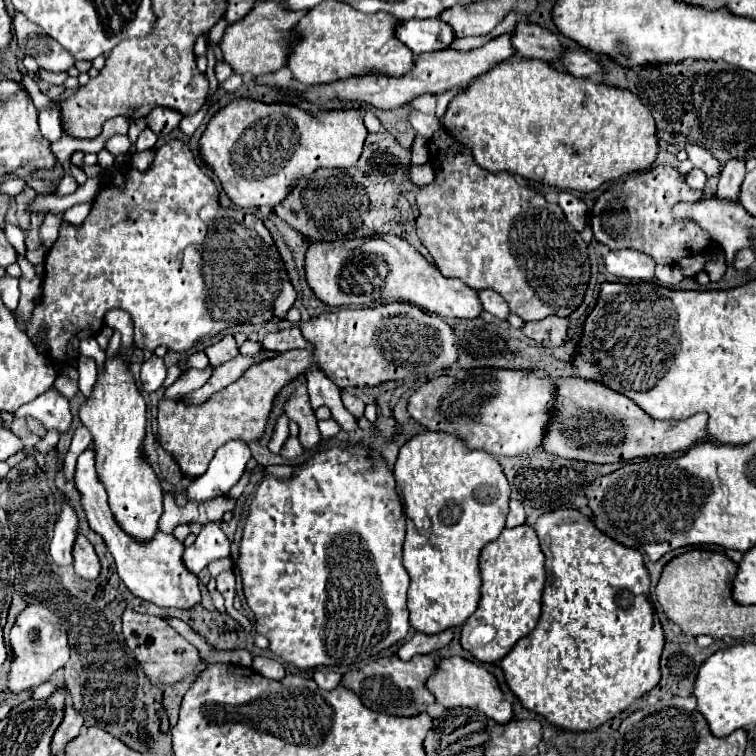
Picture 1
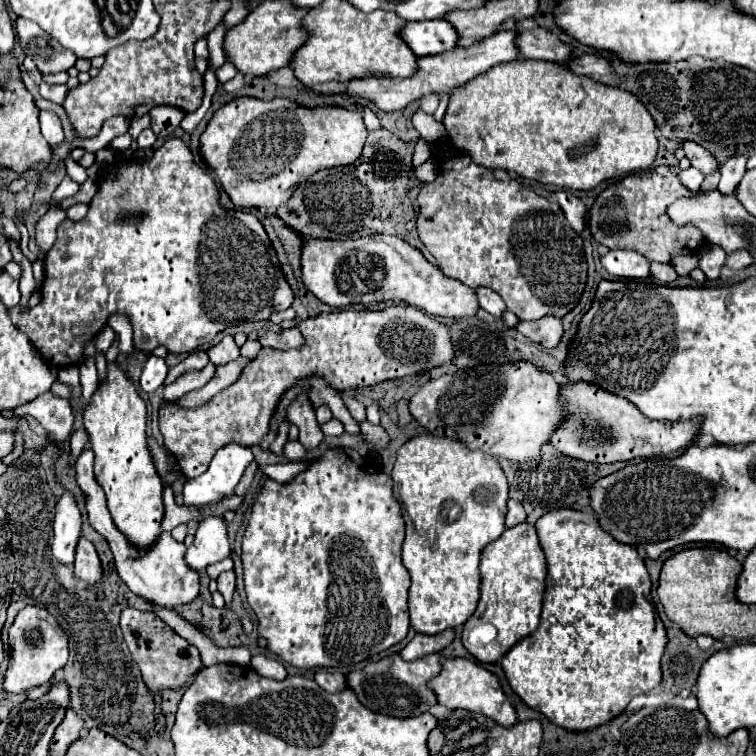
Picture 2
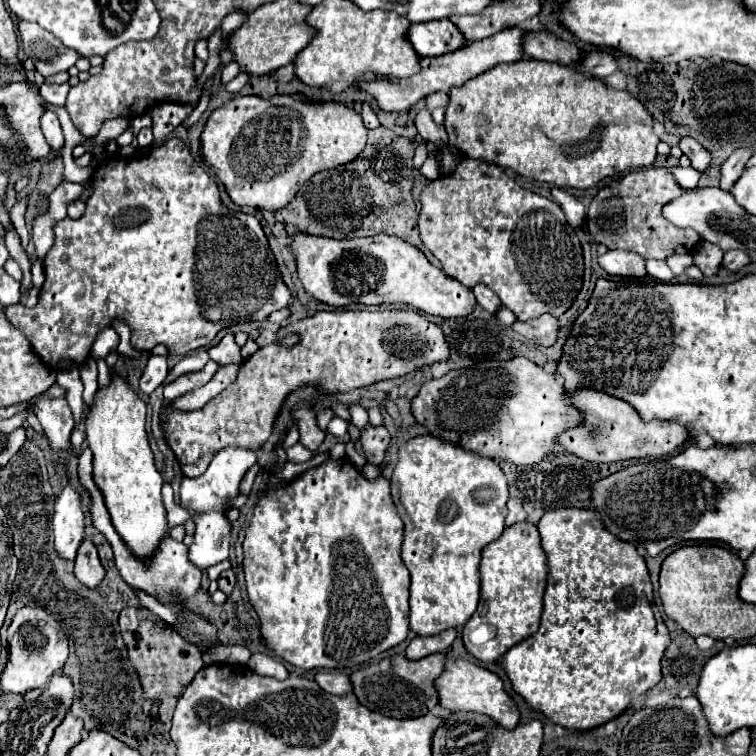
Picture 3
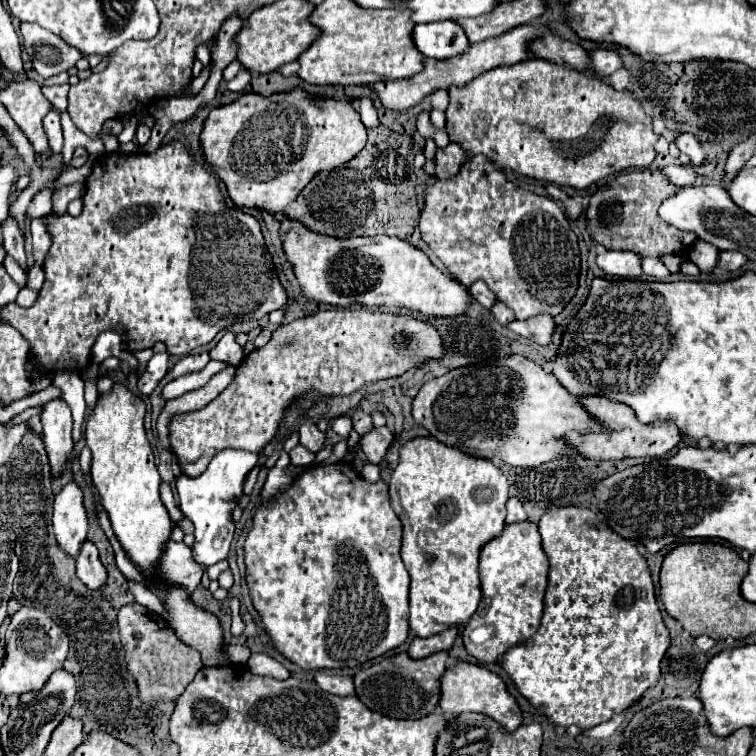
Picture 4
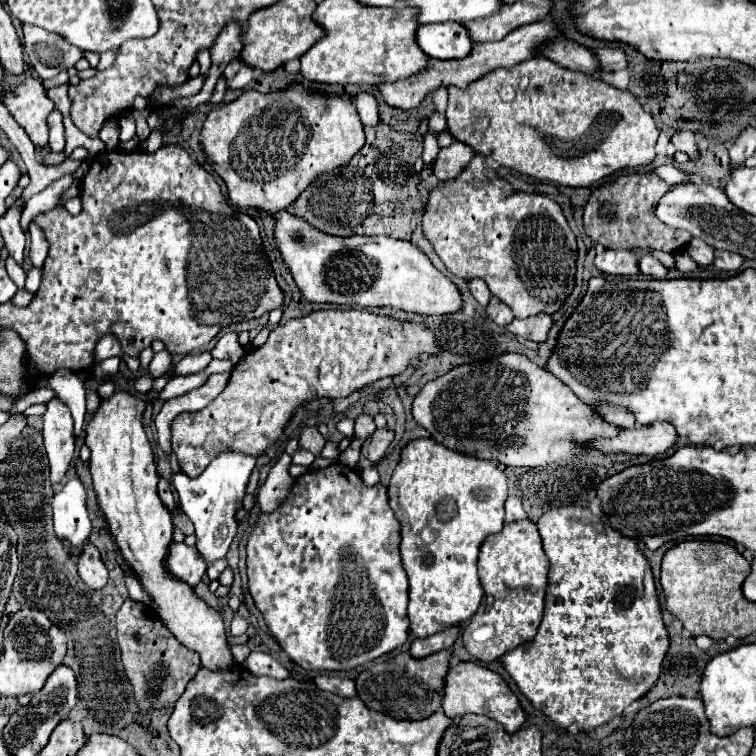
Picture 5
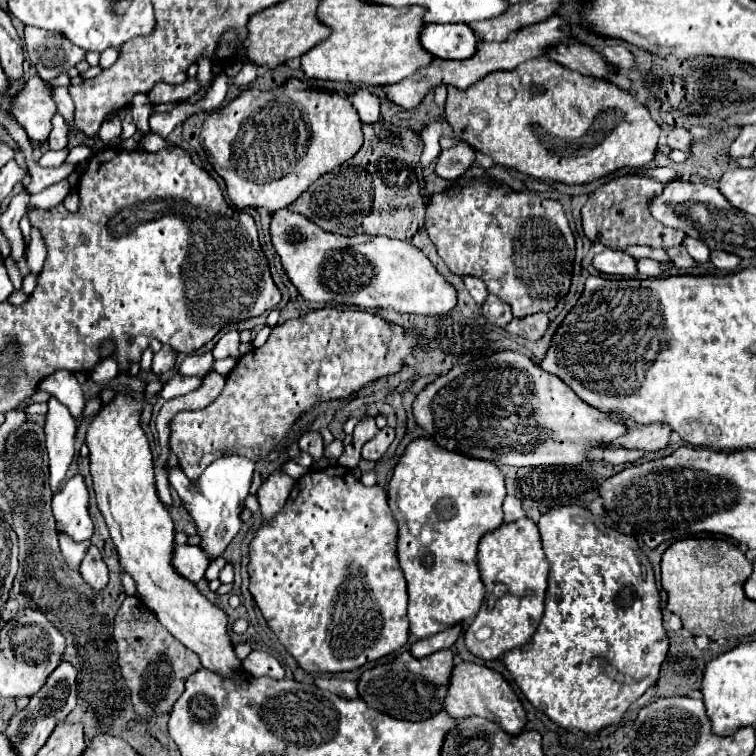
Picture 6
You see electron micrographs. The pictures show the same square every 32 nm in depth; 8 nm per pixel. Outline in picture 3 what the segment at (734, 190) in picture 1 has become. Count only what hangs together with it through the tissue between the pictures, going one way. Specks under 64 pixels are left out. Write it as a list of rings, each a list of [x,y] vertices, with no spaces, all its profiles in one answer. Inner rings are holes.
[[[738,148],[730,154],[730,158],[722,164],[722,176],[720,176],[720,188],[724,192],[730,192],[732,184],[736,184],[736,180],[742,176],[748,158],[752,156],[752,152],[748,148]]]

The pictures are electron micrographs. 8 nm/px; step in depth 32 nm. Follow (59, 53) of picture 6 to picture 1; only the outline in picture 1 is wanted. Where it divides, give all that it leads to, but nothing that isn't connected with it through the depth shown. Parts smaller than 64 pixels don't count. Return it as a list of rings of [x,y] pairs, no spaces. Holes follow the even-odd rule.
[[[14,12],[12,28],[18,48],[24,54],[36,58],[40,68],[50,72],[68,72],[68,68],[74,66],[74,58],[56,40],[44,34],[38,24],[28,20],[22,12]]]

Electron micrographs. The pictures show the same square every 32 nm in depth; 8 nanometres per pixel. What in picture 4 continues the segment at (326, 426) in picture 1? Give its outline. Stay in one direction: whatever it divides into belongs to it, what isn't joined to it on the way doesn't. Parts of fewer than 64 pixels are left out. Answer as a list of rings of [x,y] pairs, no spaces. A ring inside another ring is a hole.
[[[338,416],[338,418],[334,418],[334,420],[332,420],[330,428],[332,428],[332,432],[336,432],[338,436],[348,438],[350,428],[352,428],[352,420],[350,420],[350,418],[344,418],[344,416]]]

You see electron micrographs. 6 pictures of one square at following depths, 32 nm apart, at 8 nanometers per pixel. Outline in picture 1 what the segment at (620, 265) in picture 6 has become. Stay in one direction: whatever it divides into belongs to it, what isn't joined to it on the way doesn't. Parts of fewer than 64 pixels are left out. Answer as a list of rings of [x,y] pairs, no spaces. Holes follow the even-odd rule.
[[[610,250],[604,256],[604,266],[612,276],[628,278],[634,282],[652,282],[656,262],[652,256],[636,250]]]

